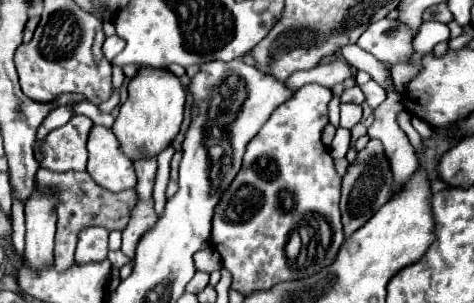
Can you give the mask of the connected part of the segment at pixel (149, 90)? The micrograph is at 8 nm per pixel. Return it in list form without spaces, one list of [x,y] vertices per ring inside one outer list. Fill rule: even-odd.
[[[142,66],[136,76],[130,78],[128,100],[120,106],[120,114],[112,126],[114,134],[120,138],[122,152],[128,154],[130,160],[134,160],[142,154],[154,156],[168,144],[172,144],[184,118],[184,104],[186,90],[168,68]]]

